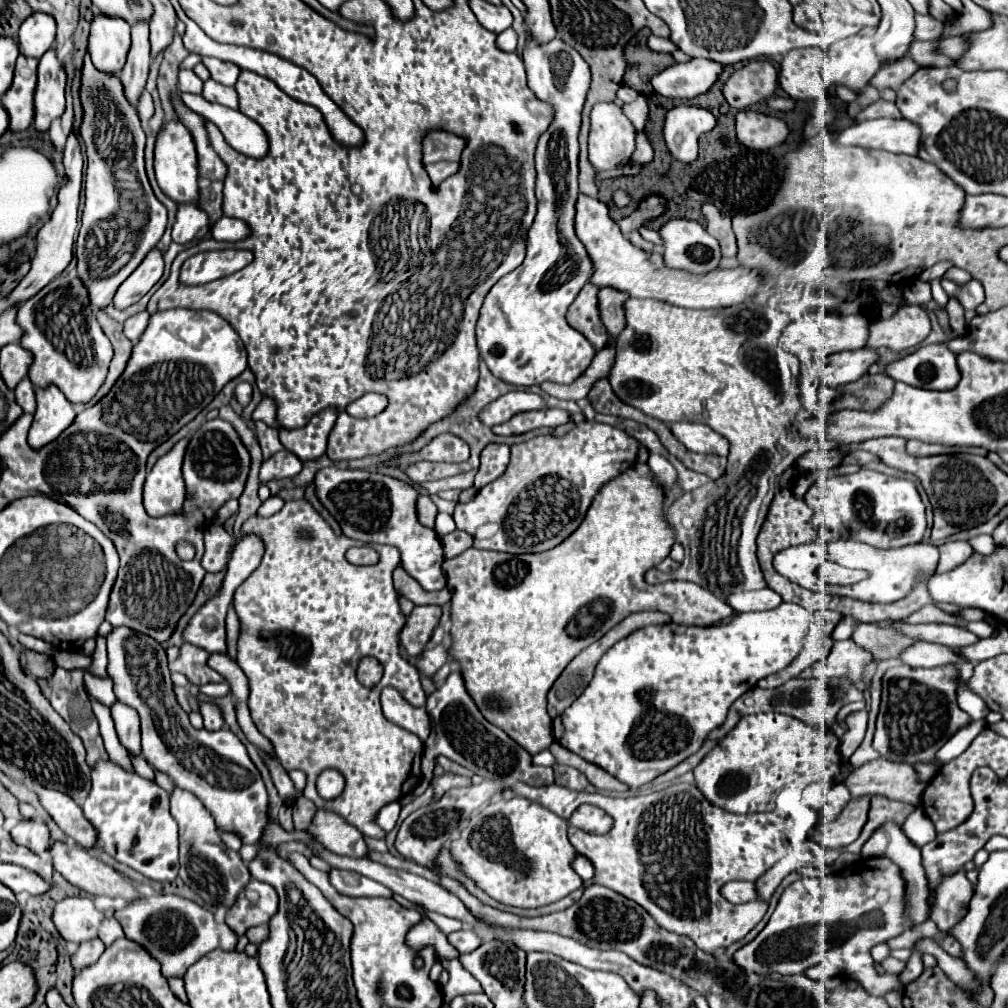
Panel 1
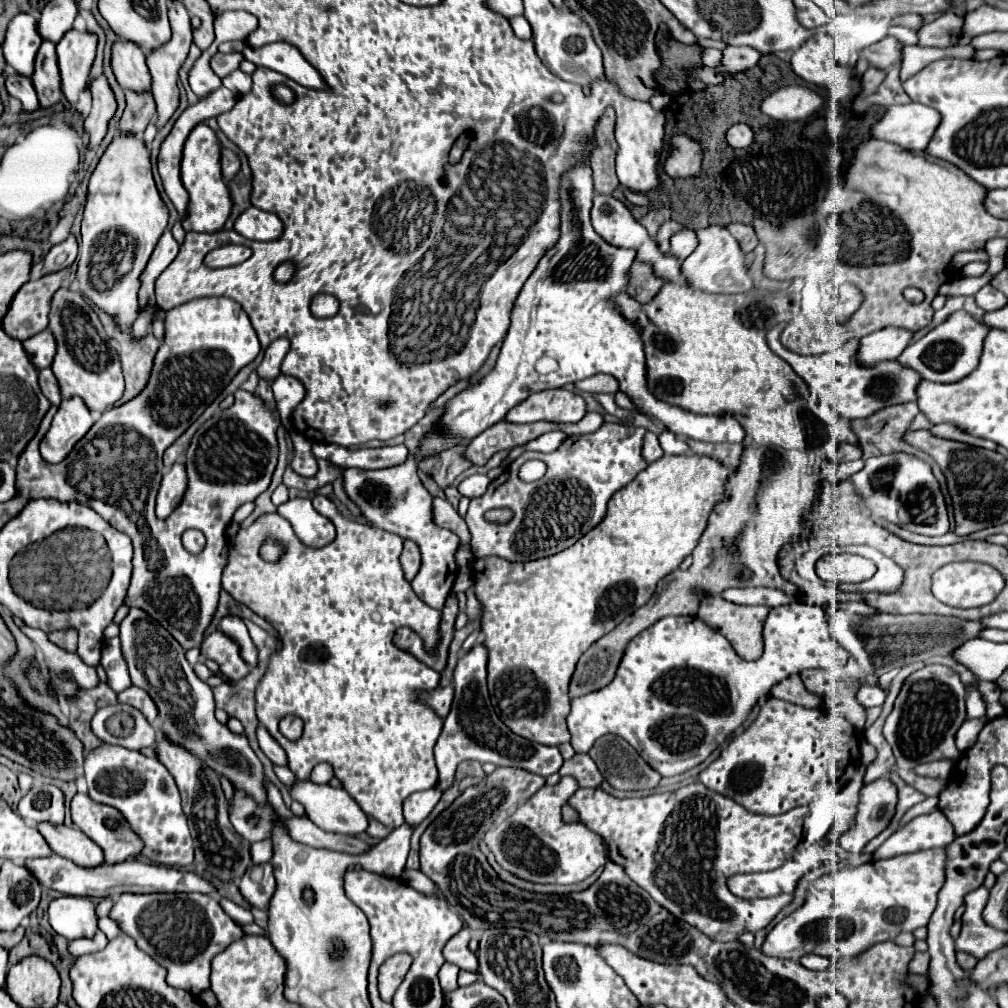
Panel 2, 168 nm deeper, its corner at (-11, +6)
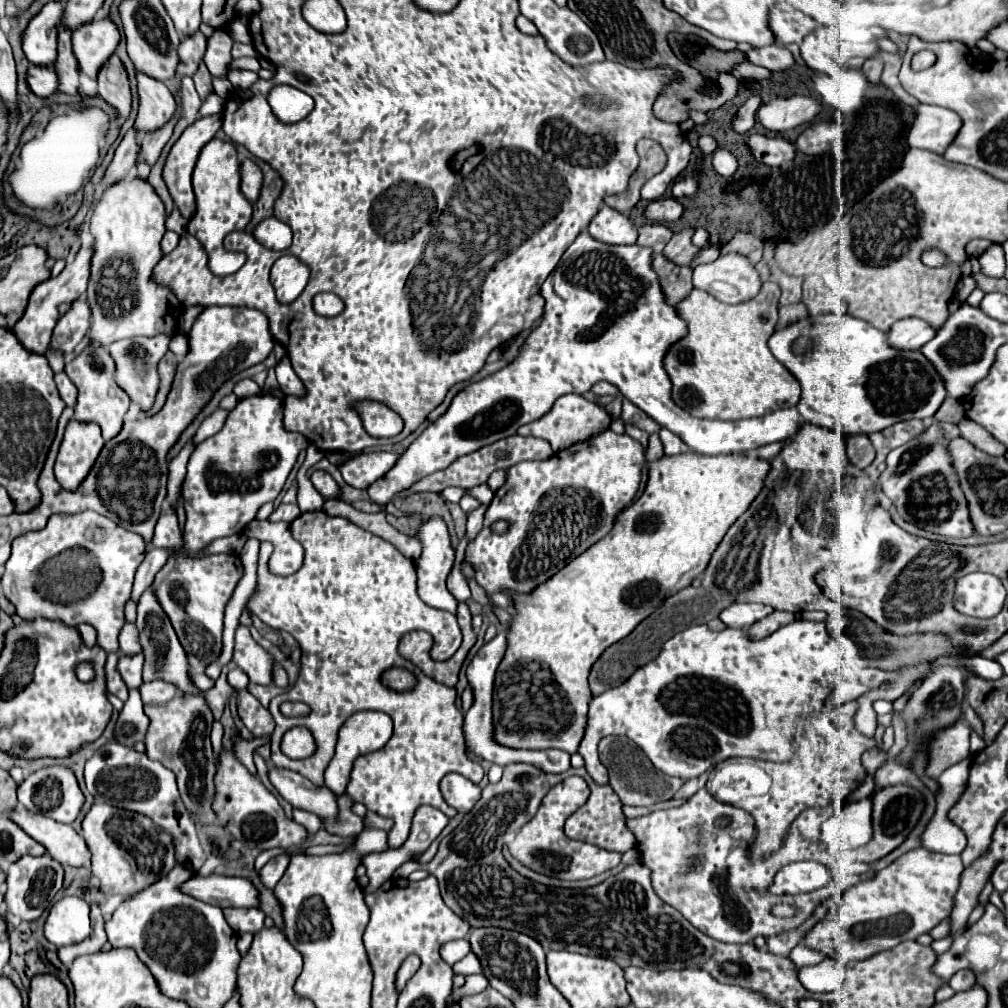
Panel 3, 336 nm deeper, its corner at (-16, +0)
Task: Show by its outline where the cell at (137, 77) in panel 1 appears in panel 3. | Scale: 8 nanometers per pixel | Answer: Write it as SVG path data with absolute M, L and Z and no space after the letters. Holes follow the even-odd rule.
M130 128L130 130L126 132L124 140L120 142L120 146L118 146L116 152L114 152L114 158L112 158L108 170L106 170L106 176L104 176L102 184L100 184L98 190L96 190L96 196L100 196L100 192L102 192L106 186L110 186L112 182L118 182L118 180L122 180L122 178L126 178L126 176L130 174L130 170L132 170L134 164L136 164L138 154L140 154L138 134L140 134L140 132L138 132L136 128Z

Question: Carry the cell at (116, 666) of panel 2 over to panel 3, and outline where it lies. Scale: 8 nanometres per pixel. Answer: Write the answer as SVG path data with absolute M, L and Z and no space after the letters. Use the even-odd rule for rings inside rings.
M124 652L118 654L118 672L128 690L134 690L142 684L142 662L144 662L142 654L124 654Z

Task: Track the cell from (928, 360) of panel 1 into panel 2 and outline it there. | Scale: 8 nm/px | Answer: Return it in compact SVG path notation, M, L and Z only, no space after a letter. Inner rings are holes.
M957 310L943 324L929 330L921 340L909 344L909 348L905 348L905 352L899 356L899 362L917 370L925 380L943 384L959 382L979 366L979 356L983 352L983 340L987 332L989 328L983 322L975 320L965 310Z

